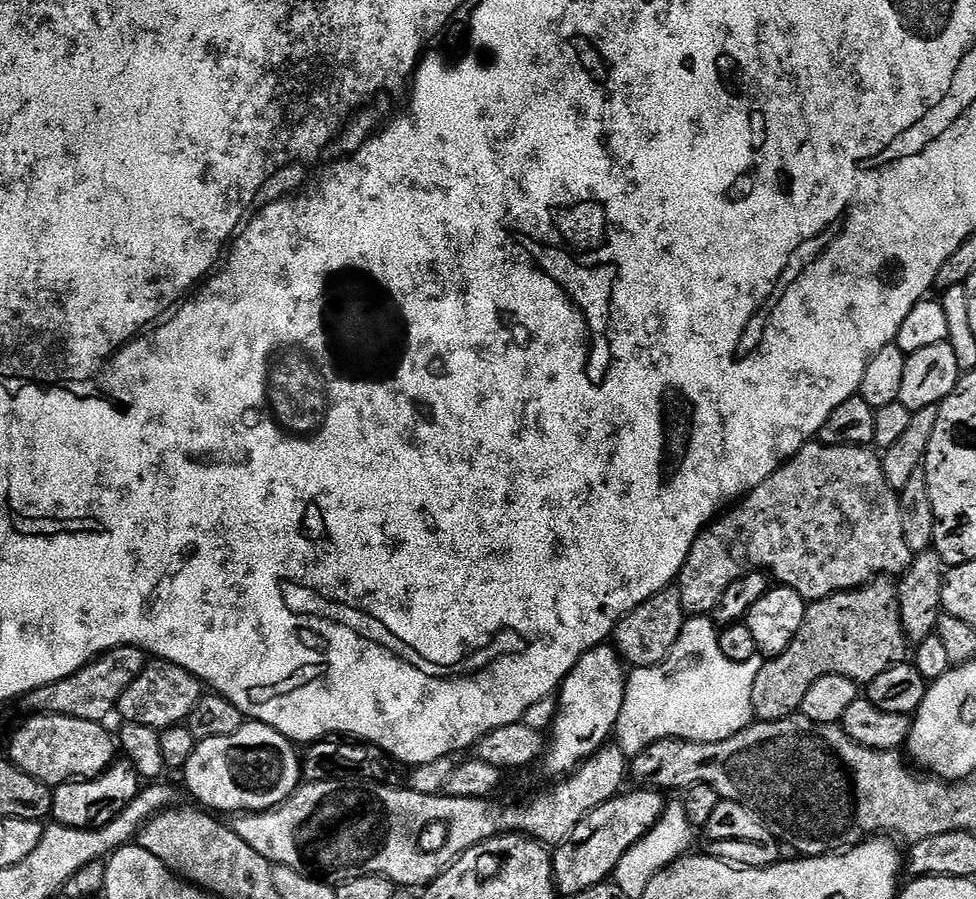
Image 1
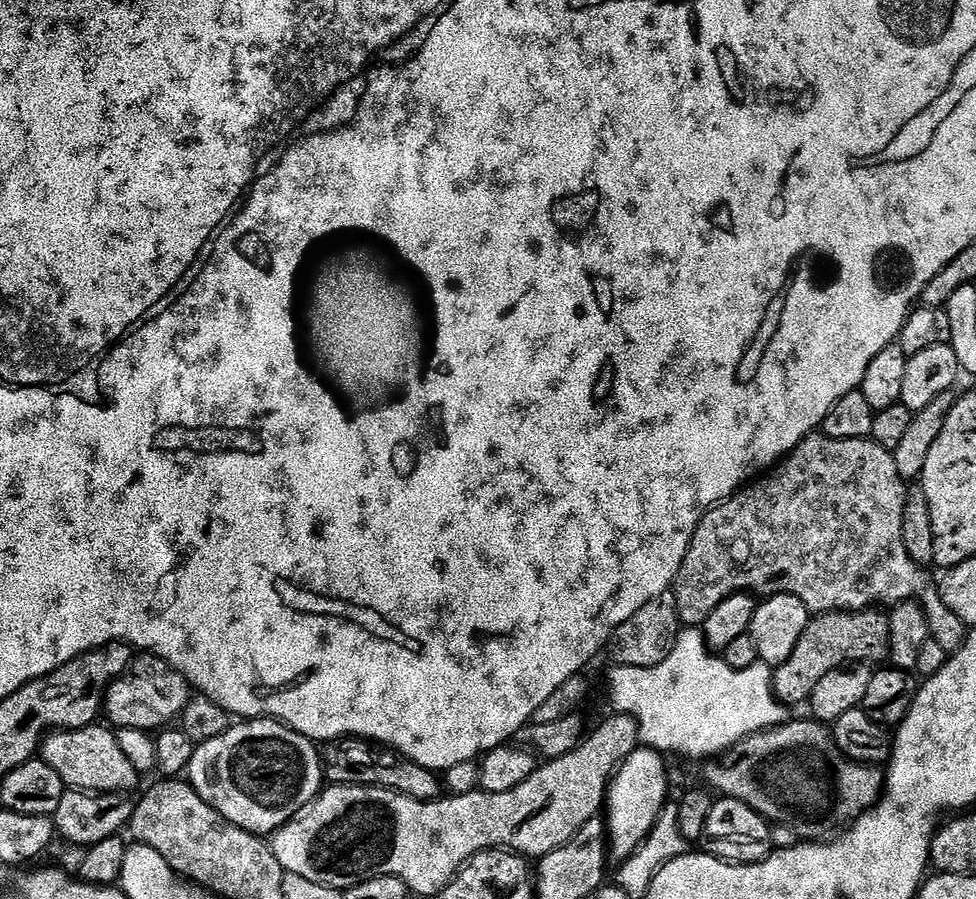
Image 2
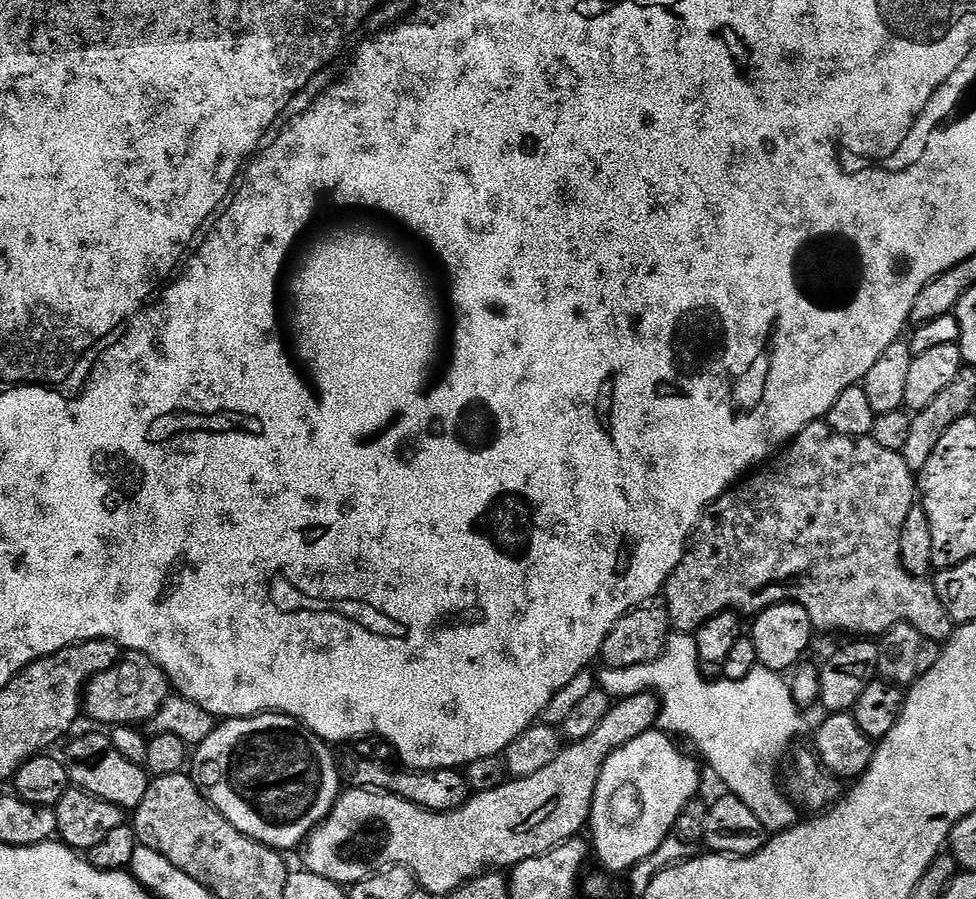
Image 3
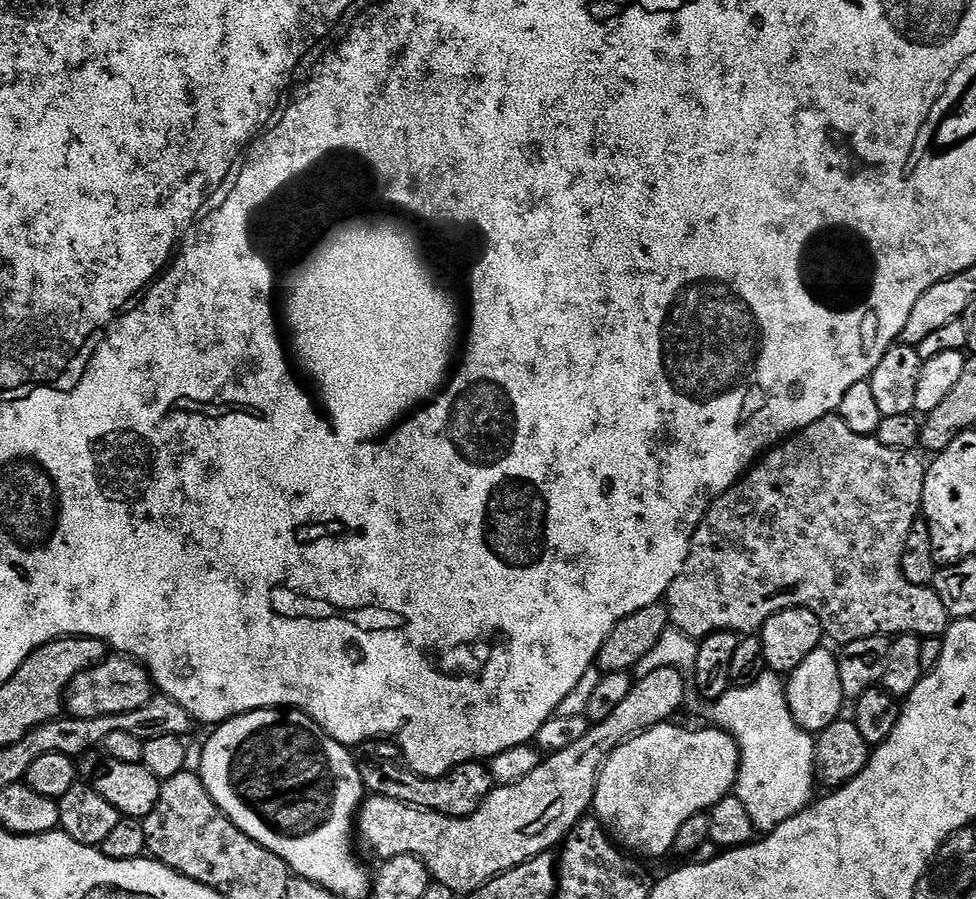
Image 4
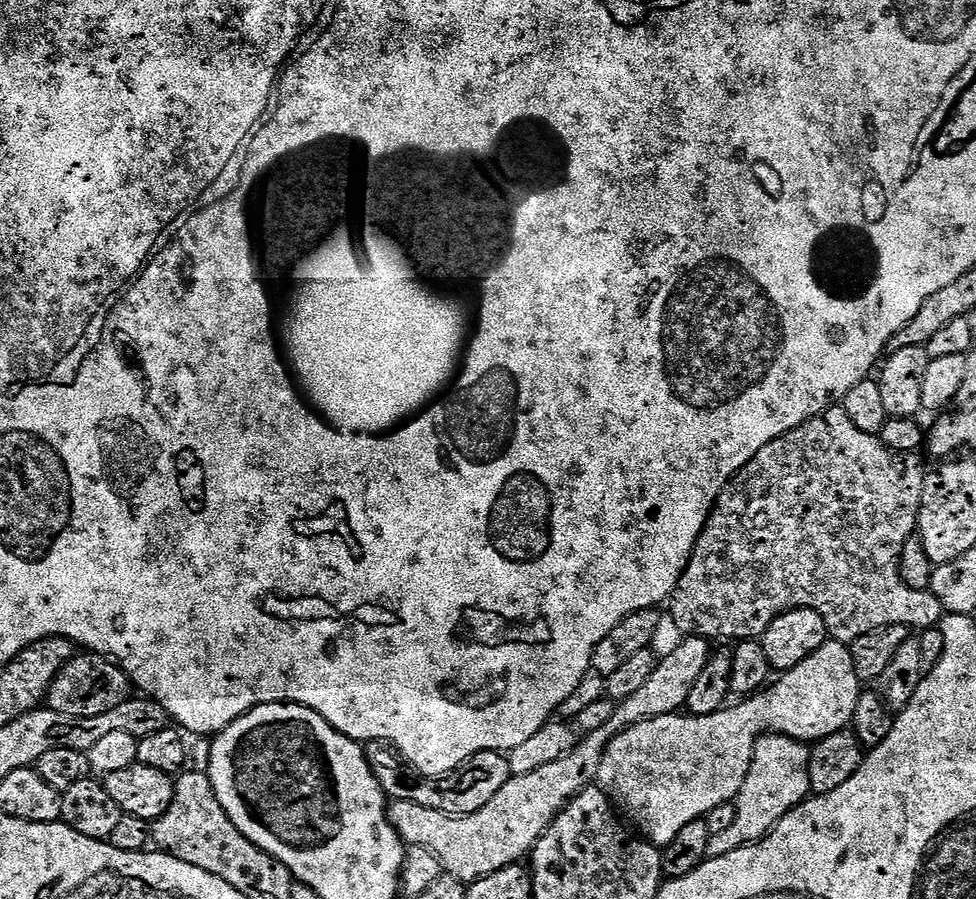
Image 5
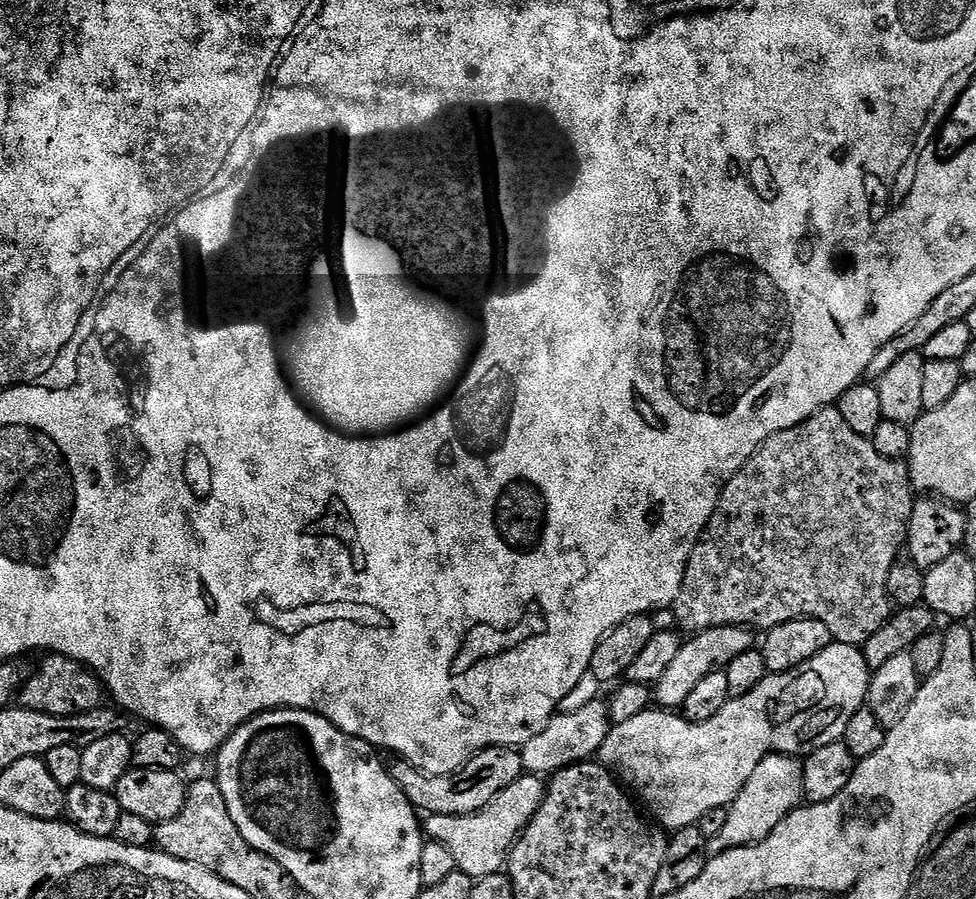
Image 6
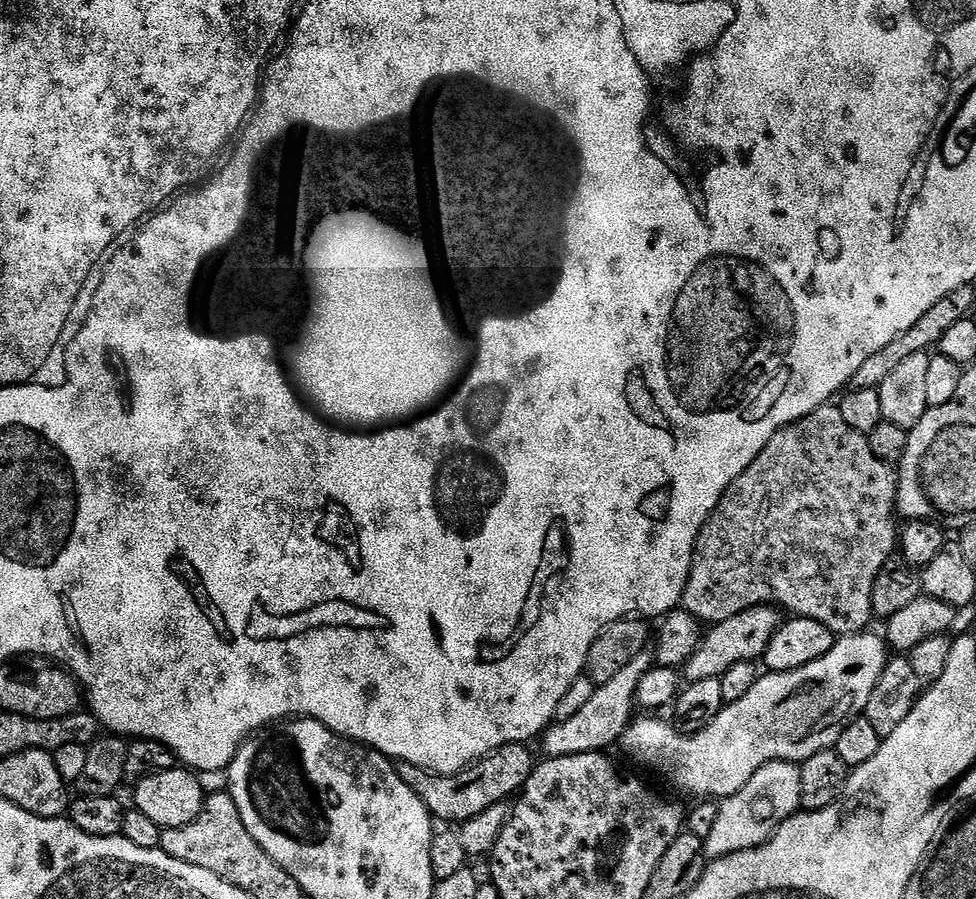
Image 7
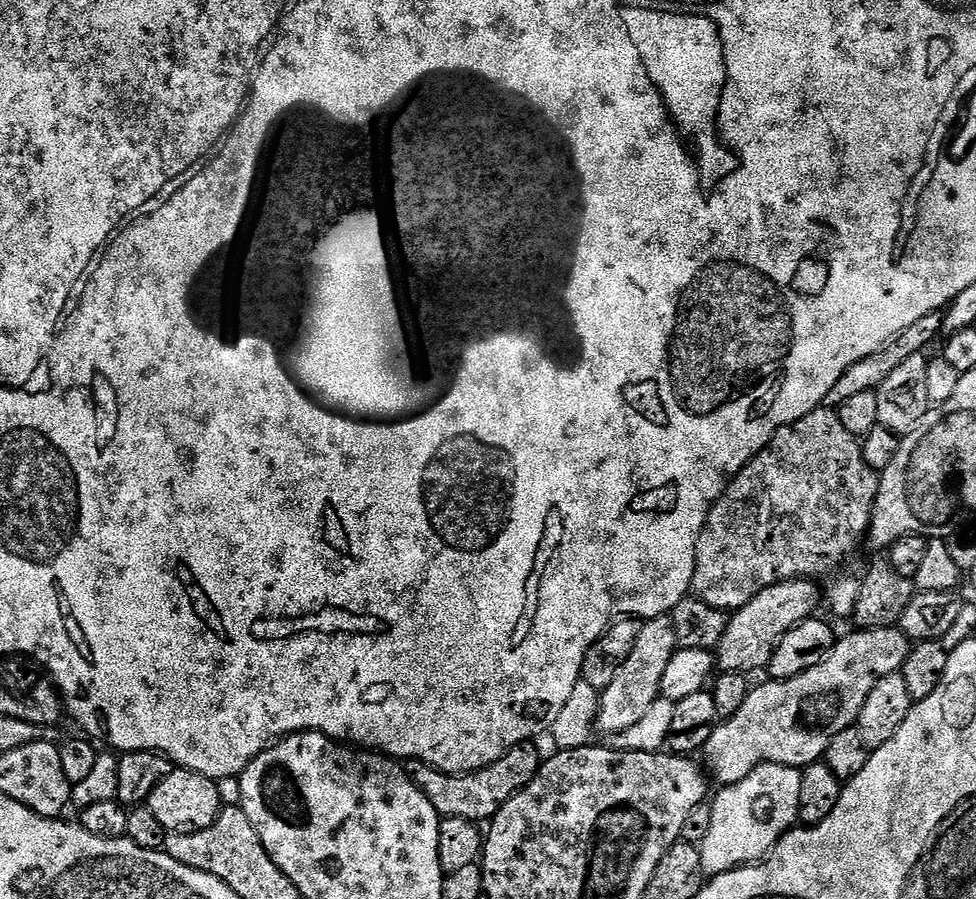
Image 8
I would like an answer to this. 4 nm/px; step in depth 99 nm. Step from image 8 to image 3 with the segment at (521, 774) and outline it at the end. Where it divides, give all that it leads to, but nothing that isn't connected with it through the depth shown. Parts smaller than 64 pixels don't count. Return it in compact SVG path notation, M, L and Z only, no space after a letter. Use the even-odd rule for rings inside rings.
M376 738L353 743L344 750L344 757L342 755L339 757L338 767L345 785L353 788L370 788L378 792L391 792L392 795L400 796L406 802L431 812L453 812L468 801L470 789L468 777L463 771L454 768L413 770L394 755L391 747L385 746Z

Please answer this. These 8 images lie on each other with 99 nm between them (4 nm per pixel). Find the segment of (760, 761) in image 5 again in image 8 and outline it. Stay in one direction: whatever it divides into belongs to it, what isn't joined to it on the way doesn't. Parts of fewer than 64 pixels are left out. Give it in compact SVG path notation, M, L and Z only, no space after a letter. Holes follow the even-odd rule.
M760 764L742 782L721 787L716 800L711 801L714 819L710 825L706 838L699 844L702 854L702 870L705 877L721 876L723 872L729 872L735 868L743 868L745 864L757 863L772 851L772 847L784 837L799 821L798 794L802 790L801 769L791 768L785 764Z

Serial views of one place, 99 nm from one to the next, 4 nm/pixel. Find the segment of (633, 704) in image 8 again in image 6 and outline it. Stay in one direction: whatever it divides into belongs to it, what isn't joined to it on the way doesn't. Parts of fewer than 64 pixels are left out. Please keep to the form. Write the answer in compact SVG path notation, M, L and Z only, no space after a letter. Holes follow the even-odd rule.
M603 699L588 700L578 705L573 712L564 711L557 711L552 721L519 749L527 775L551 778L572 764L591 761L599 753L602 742L606 742L610 721L608 706Z

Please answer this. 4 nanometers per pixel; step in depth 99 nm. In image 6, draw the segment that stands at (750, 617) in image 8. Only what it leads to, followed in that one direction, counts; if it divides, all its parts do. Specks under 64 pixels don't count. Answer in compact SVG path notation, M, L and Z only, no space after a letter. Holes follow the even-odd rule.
M718 626L705 632L697 632L689 635L683 641L678 650L678 655L674 657L674 663L666 669L666 674L654 686L654 700L661 709L680 710L683 709L686 697L690 695L690 690L706 678L706 674L718 672L730 666L734 658L741 654L746 654L754 646L753 629L739 628L738 626Z

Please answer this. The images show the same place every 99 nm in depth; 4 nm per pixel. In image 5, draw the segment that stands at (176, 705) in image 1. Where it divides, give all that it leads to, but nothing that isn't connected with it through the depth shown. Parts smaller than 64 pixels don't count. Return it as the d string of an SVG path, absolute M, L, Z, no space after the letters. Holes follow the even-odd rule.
M76 654L50 682L46 707L77 722L95 722L98 714L107 714L114 706L122 706L130 698L130 681L119 664L107 656Z

